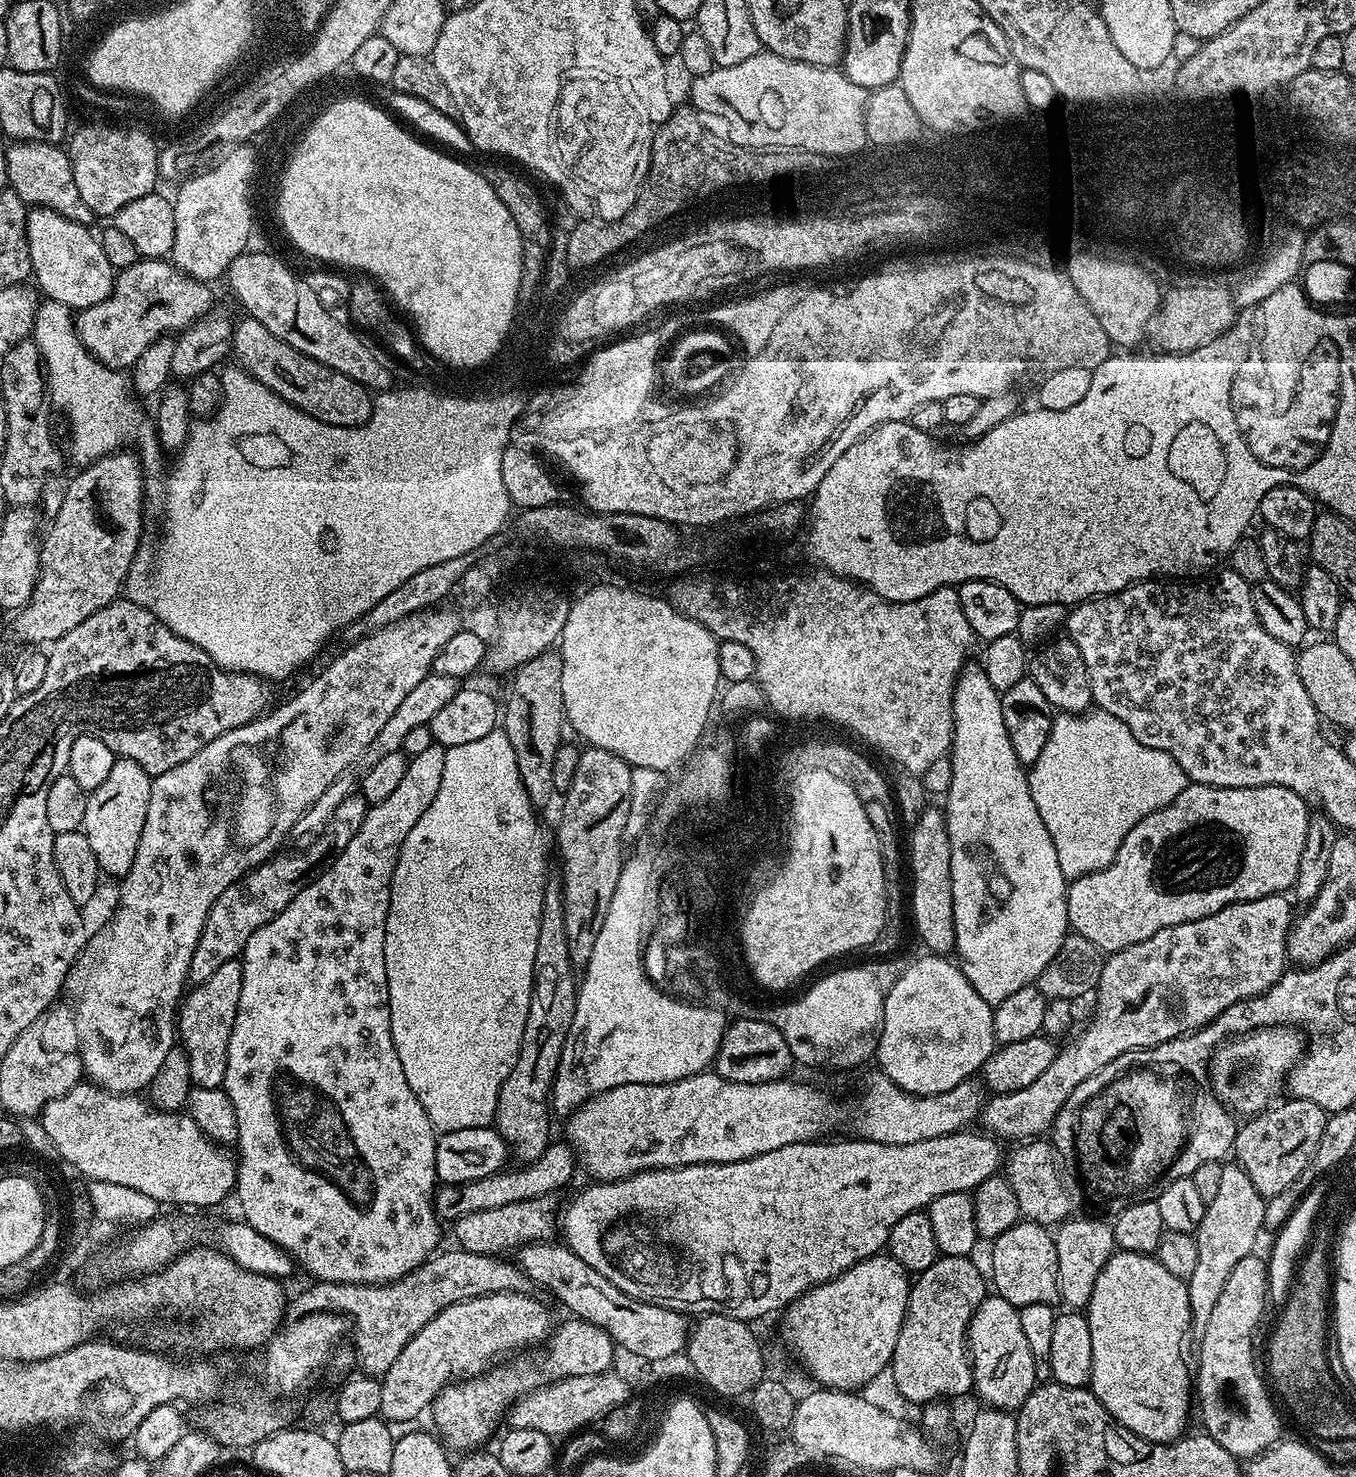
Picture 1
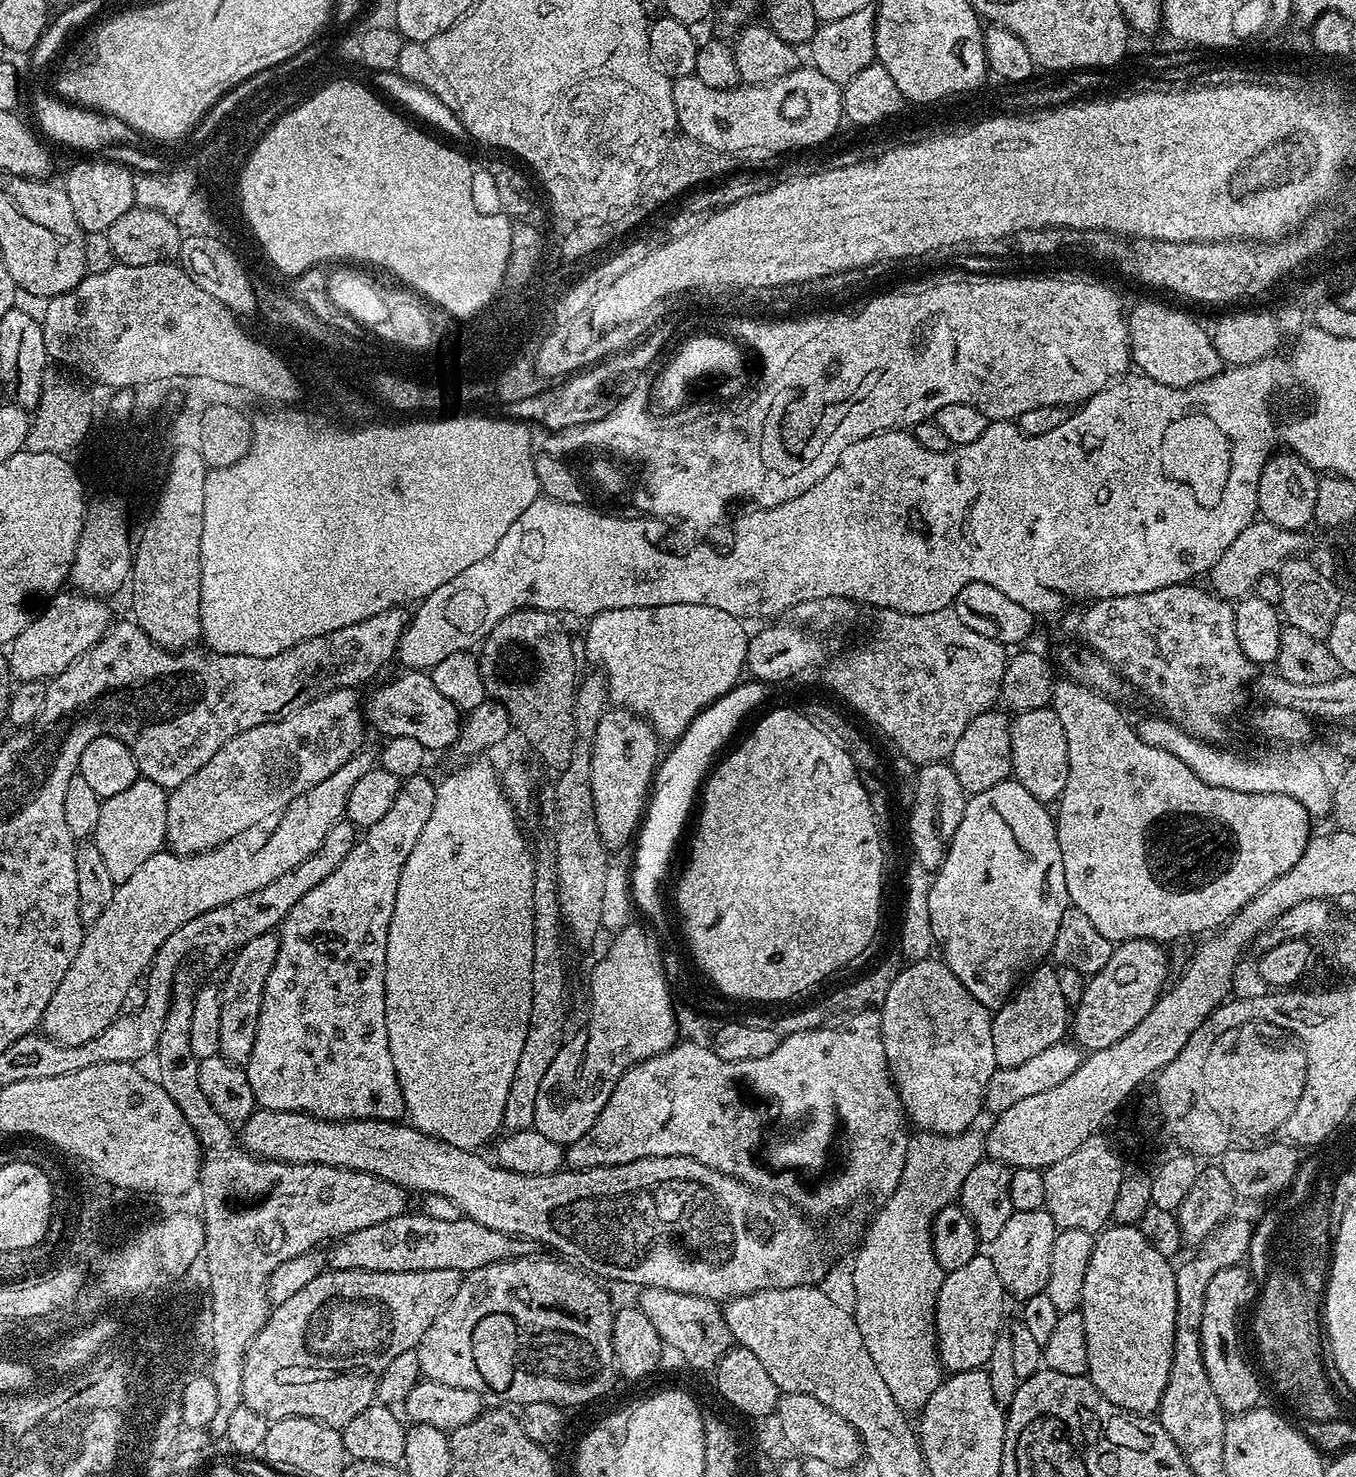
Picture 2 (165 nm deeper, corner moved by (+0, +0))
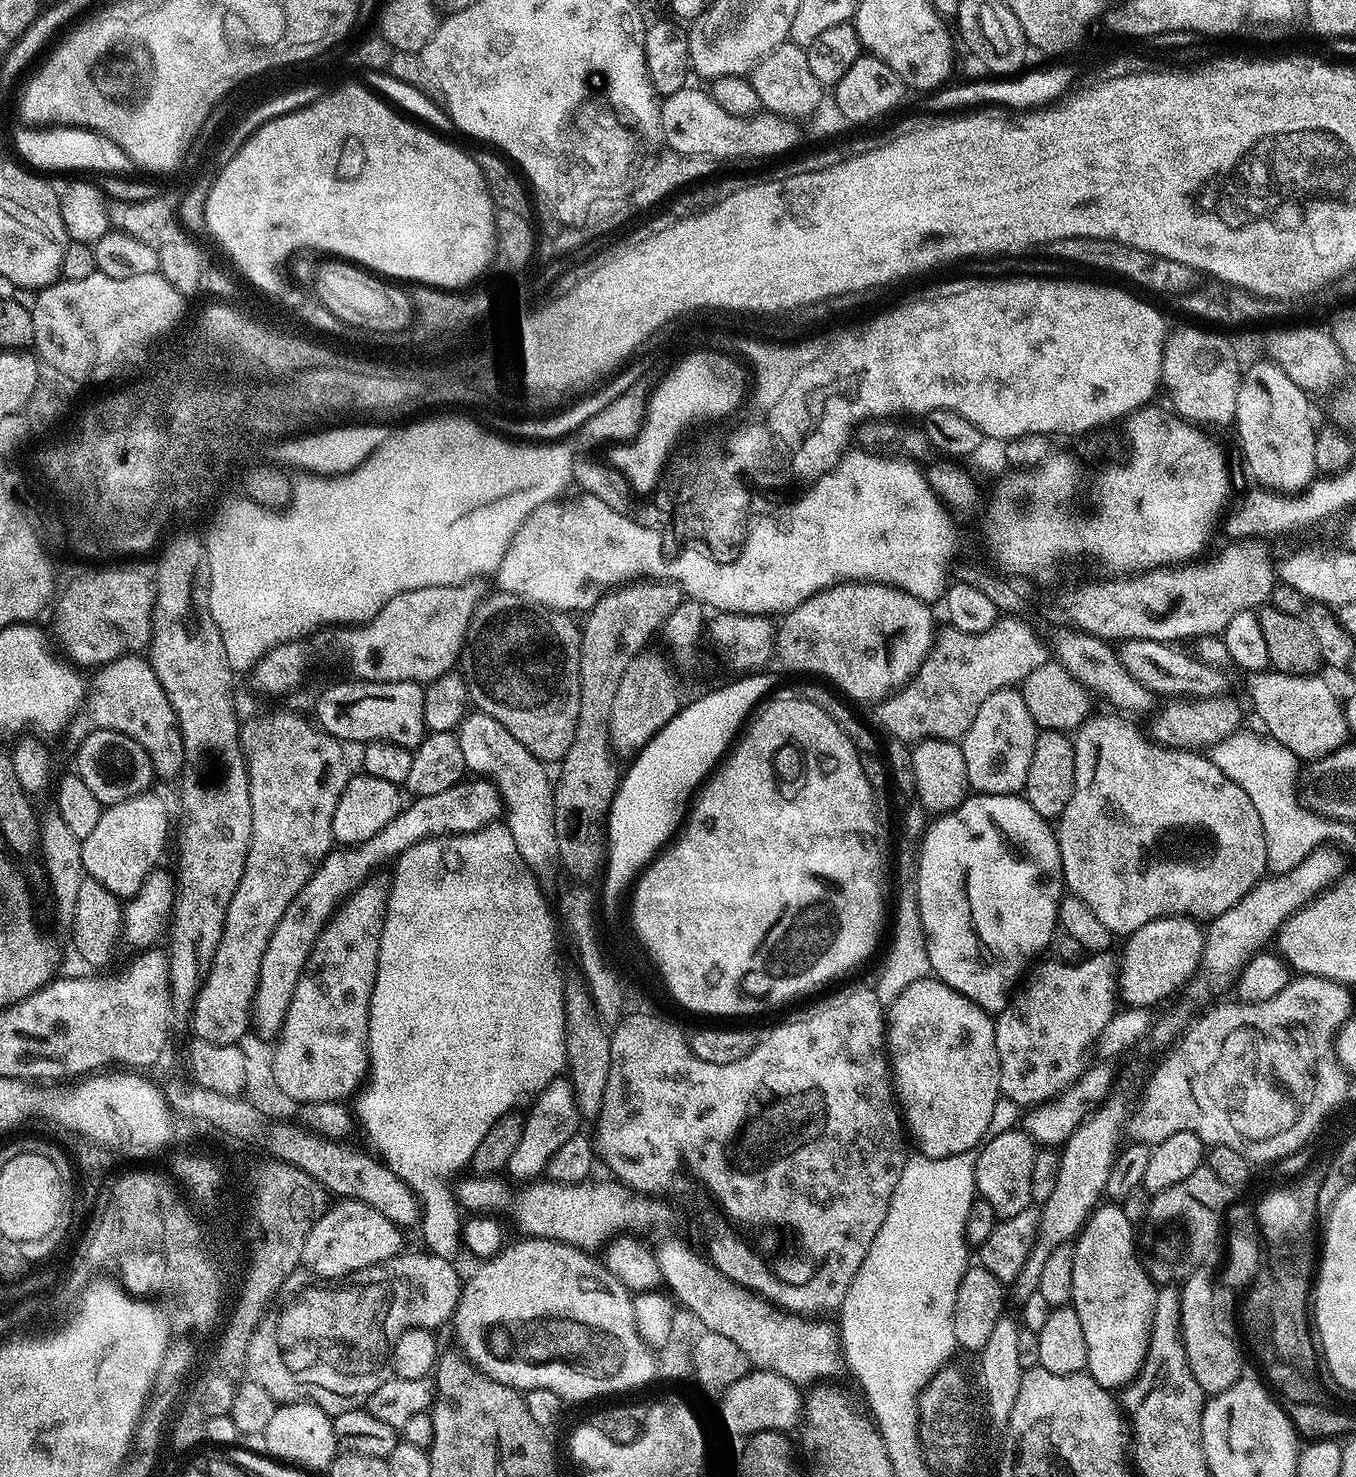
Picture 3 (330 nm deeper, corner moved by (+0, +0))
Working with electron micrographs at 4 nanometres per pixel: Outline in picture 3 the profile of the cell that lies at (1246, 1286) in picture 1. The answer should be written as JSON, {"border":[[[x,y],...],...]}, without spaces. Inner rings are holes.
{"border":[[[1207,1267],[1200,1268],[1179,1285],[1182,1302],[1180,1333],[1186,1346],[1190,1370],[1194,1378],[1198,1378],[1198,1386],[1202,1386],[1205,1394],[1215,1394],[1226,1391],[1234,1386],[1234,1382],[1241,1380],[1244,1360],[1240,1357],[1240,1344],[1236,1341],[1237,1325],[1235,1328],[1228,1321],[1227,1310],[1216,1301],[1216,1284],[1208,1271]]]}

